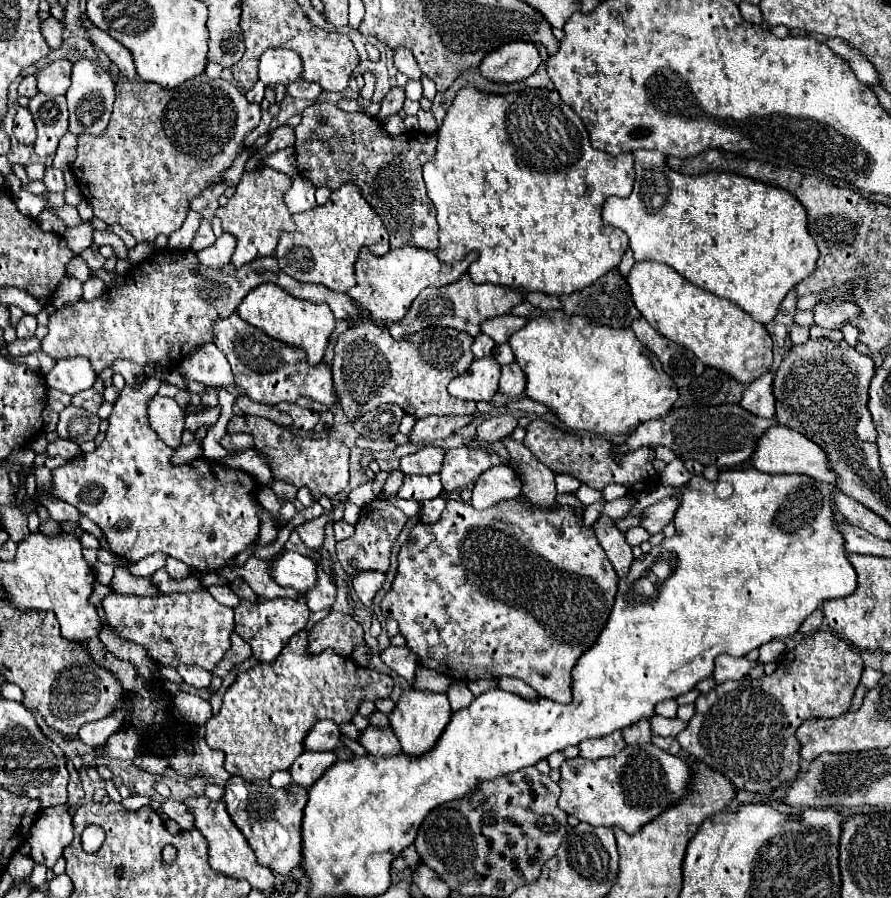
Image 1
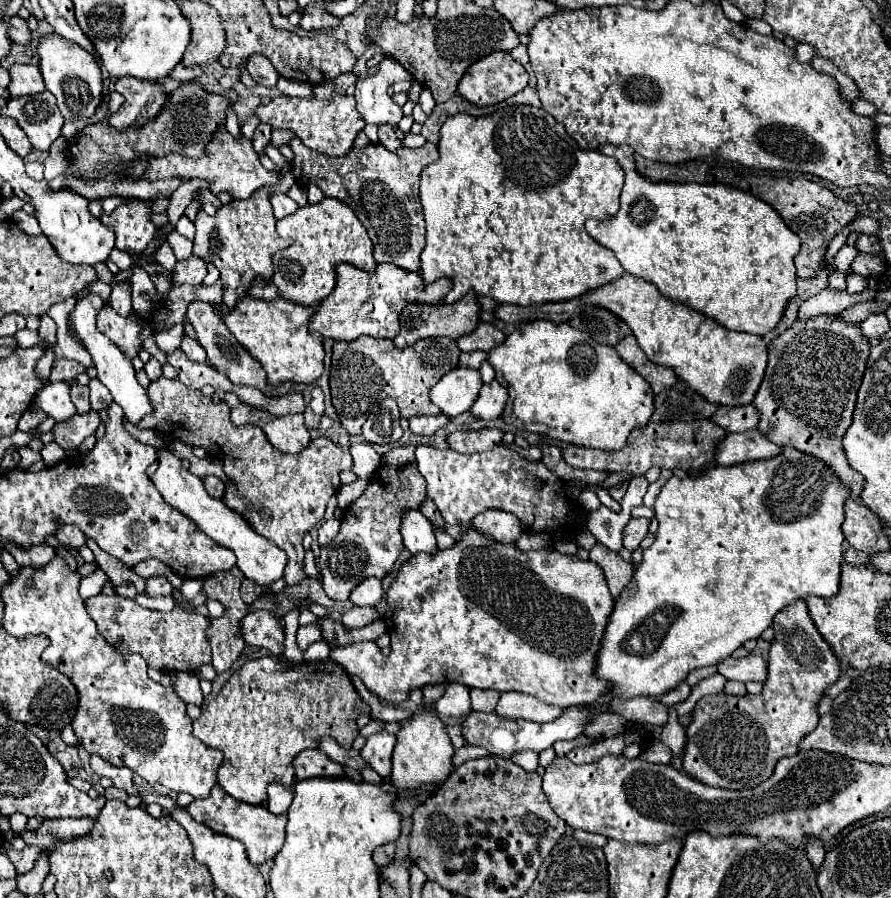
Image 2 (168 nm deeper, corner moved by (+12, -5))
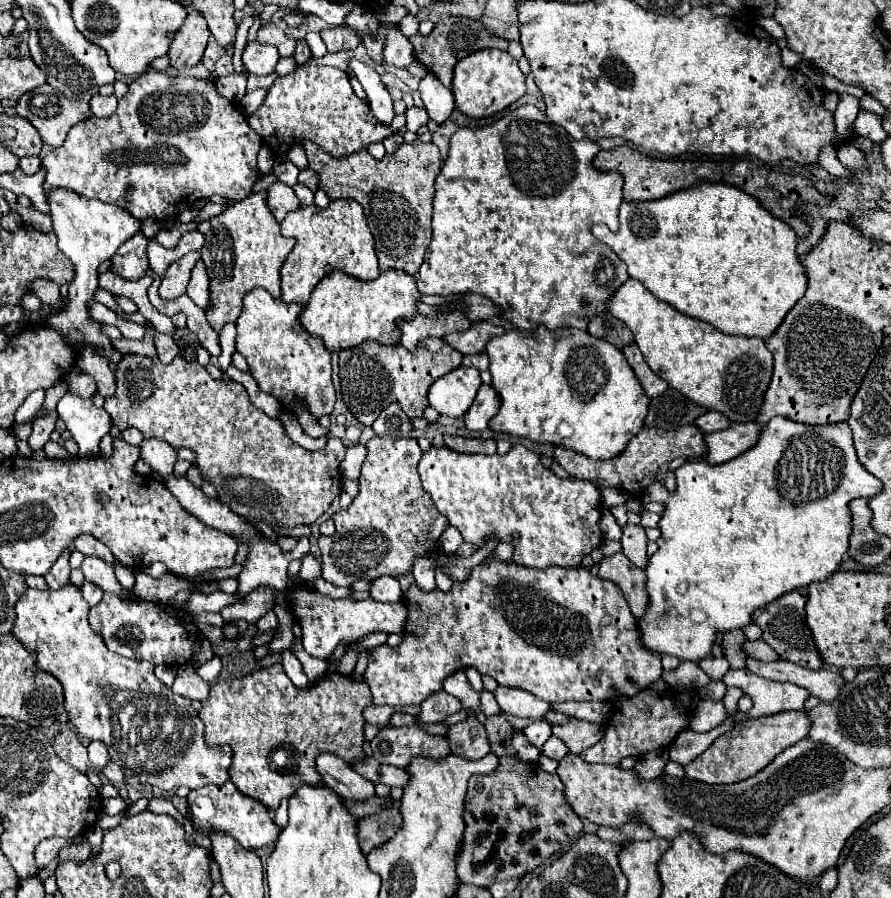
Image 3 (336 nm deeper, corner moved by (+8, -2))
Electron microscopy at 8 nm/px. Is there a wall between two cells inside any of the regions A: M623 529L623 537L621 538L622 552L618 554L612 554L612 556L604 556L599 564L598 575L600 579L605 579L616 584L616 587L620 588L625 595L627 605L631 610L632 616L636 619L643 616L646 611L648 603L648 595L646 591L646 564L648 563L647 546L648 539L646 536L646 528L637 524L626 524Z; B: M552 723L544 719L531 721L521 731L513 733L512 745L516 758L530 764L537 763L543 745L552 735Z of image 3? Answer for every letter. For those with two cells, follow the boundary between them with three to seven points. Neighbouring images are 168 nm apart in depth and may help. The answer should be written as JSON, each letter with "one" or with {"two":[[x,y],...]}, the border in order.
{"A":{"two":[[621,552],[635,565],[643,568]]},"B":{"two":[[521,731],[530,742],[540,752]]}}

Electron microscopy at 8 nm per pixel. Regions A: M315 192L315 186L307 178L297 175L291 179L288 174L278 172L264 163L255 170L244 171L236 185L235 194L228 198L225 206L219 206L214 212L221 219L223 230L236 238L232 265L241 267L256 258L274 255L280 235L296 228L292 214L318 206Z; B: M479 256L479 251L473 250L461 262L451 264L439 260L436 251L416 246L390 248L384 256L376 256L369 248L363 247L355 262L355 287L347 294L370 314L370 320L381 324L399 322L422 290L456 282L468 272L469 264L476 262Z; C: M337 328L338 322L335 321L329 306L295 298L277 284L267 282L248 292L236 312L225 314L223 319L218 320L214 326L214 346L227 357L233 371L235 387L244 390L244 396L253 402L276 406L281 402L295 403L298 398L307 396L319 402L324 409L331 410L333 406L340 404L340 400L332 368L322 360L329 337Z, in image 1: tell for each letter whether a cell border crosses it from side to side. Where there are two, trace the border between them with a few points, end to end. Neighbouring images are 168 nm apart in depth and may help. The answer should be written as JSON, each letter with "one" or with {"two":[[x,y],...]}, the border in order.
{"A":{"two":[[292,179],[291,185],[283,195],[284,204],[292,213]]},"B":"one","C":{"two":[[235,313],[265,333],[300,347],[311,363],[321,361]]}}

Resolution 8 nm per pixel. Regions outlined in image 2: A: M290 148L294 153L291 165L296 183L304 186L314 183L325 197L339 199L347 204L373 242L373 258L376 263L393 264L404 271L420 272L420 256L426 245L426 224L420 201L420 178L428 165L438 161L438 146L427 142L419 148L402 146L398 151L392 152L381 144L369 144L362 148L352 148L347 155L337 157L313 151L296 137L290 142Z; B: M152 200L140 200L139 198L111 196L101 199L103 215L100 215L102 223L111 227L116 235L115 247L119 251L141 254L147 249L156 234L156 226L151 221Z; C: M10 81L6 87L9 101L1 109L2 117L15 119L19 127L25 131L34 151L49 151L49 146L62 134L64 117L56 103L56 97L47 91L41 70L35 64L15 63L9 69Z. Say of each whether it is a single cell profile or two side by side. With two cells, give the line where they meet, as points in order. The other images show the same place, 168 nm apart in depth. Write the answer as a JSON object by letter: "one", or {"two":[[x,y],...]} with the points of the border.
{"A":"one","B":{"two":[[132,199],[122,203],[110,212],[104,213]]},"C":{"two":[[45,90],[27,95],[10,99]]}}

